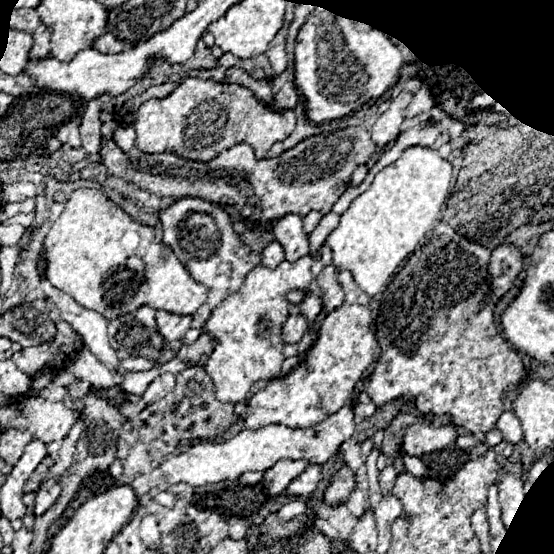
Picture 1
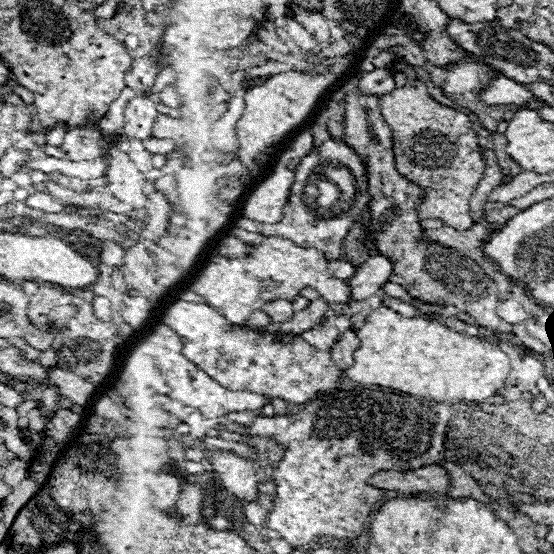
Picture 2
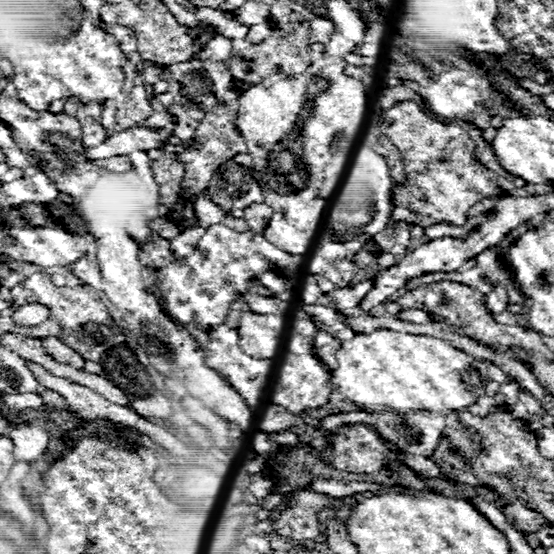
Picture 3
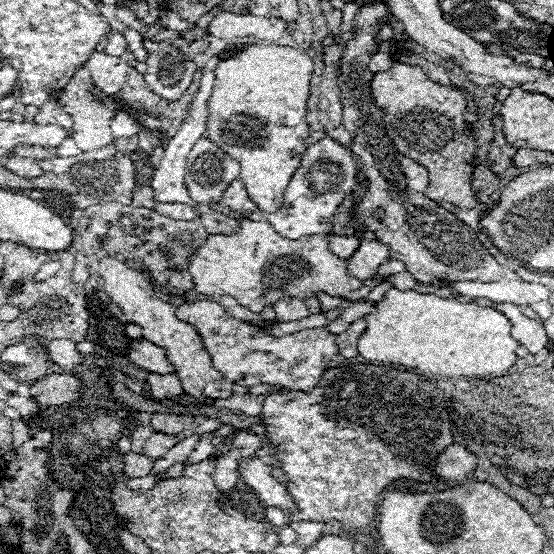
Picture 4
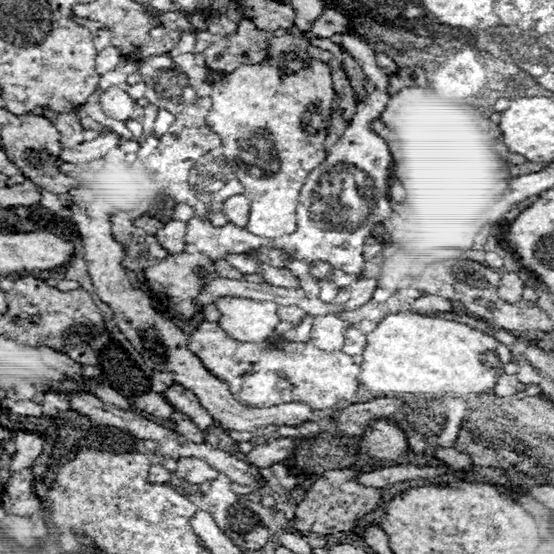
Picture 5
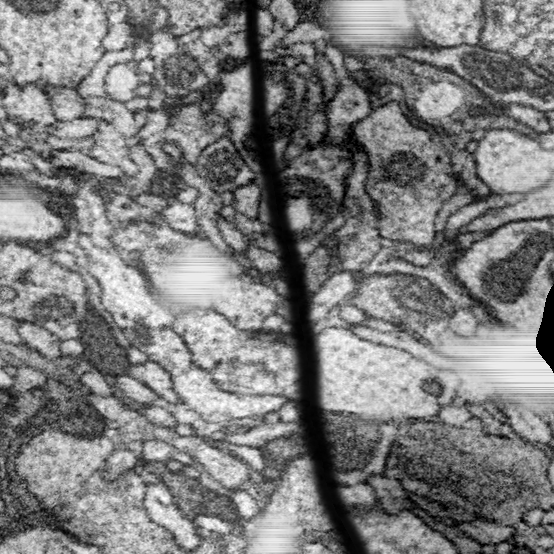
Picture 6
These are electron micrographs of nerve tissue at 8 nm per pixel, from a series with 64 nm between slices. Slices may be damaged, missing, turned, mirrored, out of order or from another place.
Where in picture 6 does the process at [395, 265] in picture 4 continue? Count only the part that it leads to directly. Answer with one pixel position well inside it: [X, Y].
[351, 315]

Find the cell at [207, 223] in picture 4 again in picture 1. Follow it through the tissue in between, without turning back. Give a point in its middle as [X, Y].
[194, 353]

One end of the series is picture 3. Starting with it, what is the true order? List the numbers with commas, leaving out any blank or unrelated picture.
3, 5, 6, 2, 1, 4

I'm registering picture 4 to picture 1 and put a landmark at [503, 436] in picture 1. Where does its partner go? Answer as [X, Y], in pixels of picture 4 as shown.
[293, 539]

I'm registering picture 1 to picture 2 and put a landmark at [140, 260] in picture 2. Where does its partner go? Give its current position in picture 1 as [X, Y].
[131, 442]

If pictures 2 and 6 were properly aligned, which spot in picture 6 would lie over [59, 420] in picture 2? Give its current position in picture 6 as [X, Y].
[25, 380]

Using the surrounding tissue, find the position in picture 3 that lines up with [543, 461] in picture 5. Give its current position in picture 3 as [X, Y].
[522, 484]

